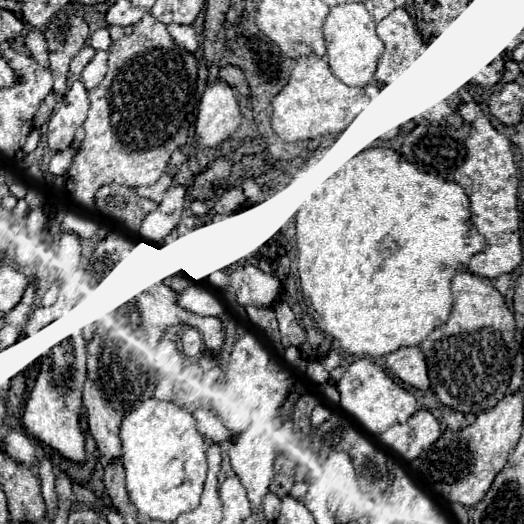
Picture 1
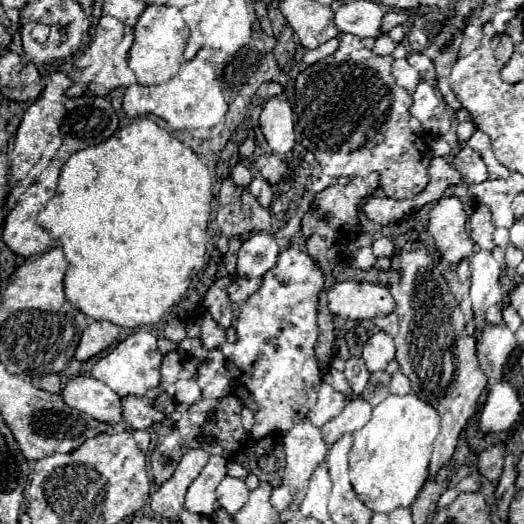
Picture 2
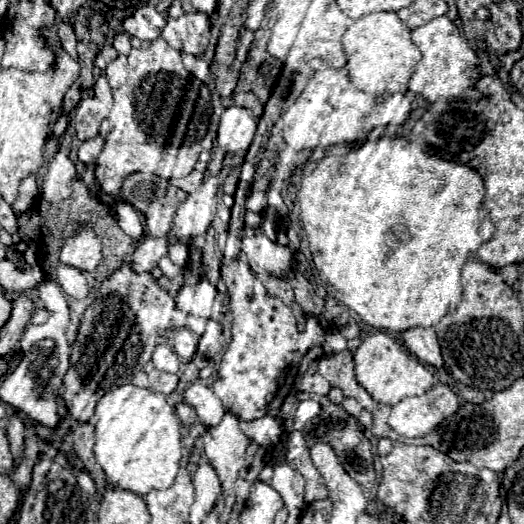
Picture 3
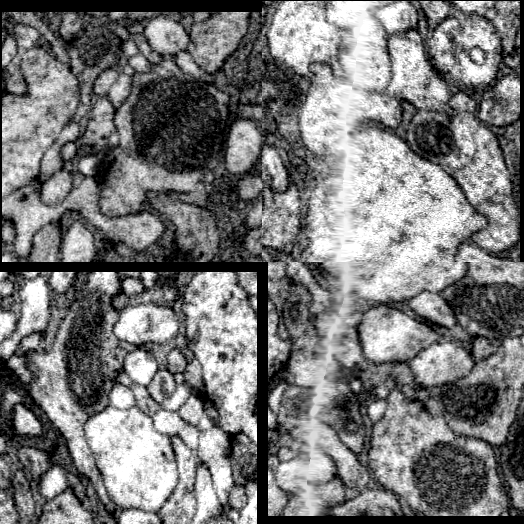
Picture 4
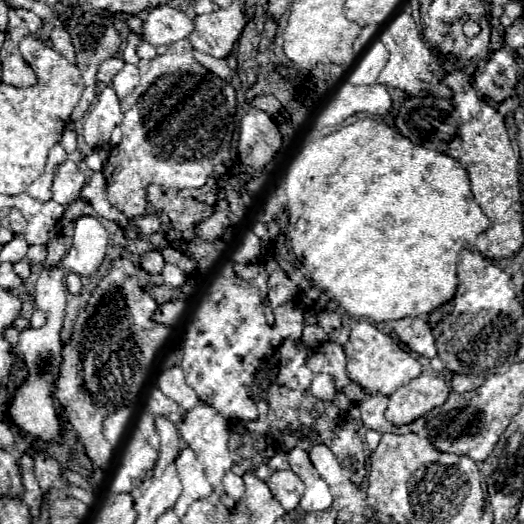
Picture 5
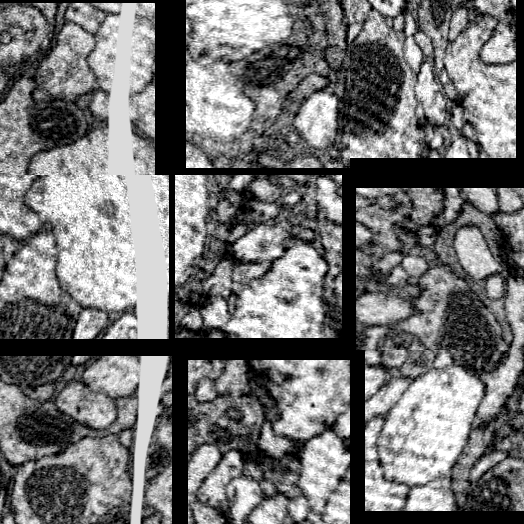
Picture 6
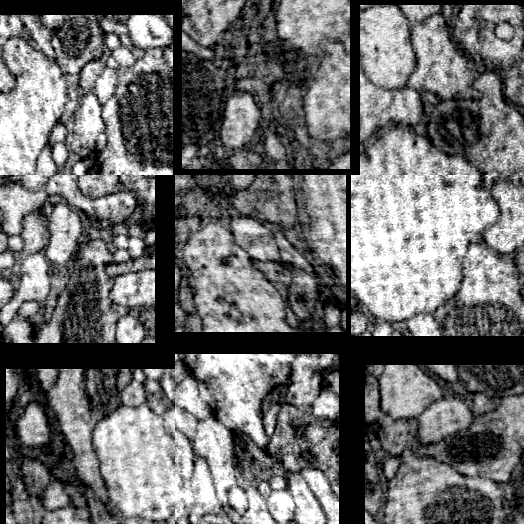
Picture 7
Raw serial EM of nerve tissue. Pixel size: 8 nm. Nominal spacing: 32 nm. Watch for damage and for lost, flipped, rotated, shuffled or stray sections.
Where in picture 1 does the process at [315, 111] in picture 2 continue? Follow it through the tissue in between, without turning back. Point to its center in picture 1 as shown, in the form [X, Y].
[142, 109]

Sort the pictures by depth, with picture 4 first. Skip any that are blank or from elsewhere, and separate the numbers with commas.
4, 7, 2, 5, 6, 1, 3

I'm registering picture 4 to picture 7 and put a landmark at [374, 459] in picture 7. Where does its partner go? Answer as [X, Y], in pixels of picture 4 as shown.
[356, 401]

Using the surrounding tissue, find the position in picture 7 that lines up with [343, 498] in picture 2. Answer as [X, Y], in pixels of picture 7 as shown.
[179, 491]

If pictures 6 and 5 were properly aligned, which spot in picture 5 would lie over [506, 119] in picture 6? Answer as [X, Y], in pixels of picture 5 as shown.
[17, 141]

